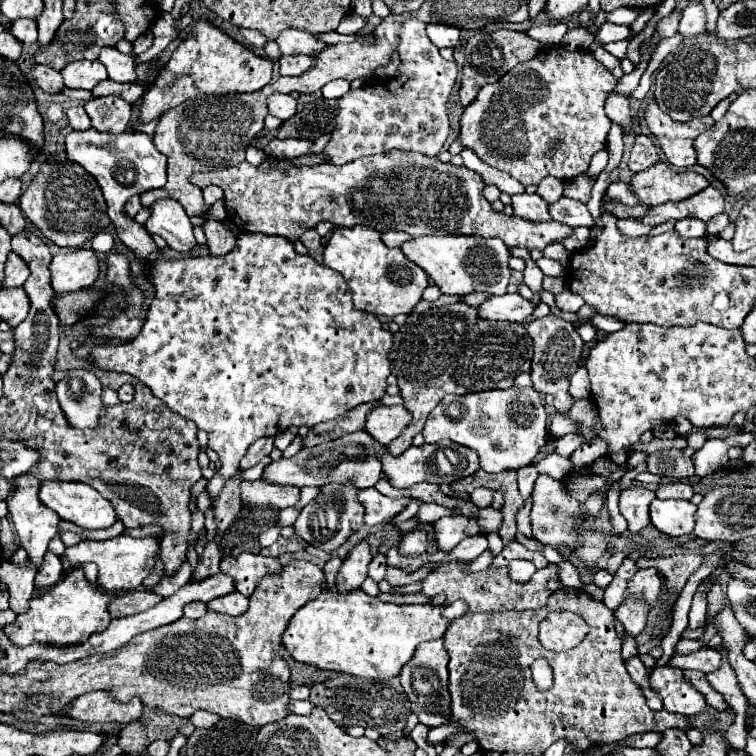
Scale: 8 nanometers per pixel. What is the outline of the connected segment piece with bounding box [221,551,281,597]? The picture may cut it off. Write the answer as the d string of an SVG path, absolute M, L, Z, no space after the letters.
M225 553L221 559L221 573L233 577L237 581L237 591L249 597L253 589L257 587L257 581L267 575L267 573L277 573L281 569L281 563L273 557L263 557L255 553L241 553L241 555L231 555Z

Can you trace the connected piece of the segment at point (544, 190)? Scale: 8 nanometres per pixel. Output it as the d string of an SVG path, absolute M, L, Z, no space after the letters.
M545 177L539 187L537 193L547 201L547 203L555 203L561 195L563 195L563 181L557 177Z

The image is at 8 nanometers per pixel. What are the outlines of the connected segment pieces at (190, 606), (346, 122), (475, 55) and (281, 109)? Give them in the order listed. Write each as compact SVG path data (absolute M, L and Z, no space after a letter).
M193 601L193 603L187 603L185 605L185 617L191 617L191 619L199 619L199 617L203 617L205 613L207 613L207 605L205 603L201 603L201 601Z
M407 19L401 29L401 73L395 79L379 79L373 85L349 91L339 99L337 125L331 141L323 149L333 165L383 153L387 149L417 151L435 157L449 135L447 101L457 81L459 69L455 61L445 61L439 49L429 41L425 23Z
M501 29L501 31L491 31L487 37L483 37L483 41L479 41L477 45L465 45L465 65L463 65L463 79L461 79L461 89L459 89L459 97L463 107L467 107L477 91L487 85L487 83L495 83L499 77L503 77L509 69L513 69L517 63L533 59L537 53L541 51L541 43L537 43L535 39L531 39L527 33L523 31L509 31L509 29Z
M275 93L273 97L269 97L269 113L279 117L281 121L293 117L295 115L295 107L297 107L297 101L291 95Z

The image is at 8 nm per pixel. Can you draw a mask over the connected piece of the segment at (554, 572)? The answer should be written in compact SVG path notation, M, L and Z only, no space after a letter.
M453 559L447 563L433 563L437 565L423 581L421 581L421 593L427 595L429 603L433 601L433 597L437 595L445 595L445 605L451 605L453 601L461 599L467 603L467 607L471 611L507 611L507 609L541 609L547 605L547 599L551 595L547 583L551 579L559 579L559 567L549 563L543 569L537 569L535 575L531 577L531 581L527 581L525 585L517 583L517 581L509 581L509 569L507 567L491 567L479 573L469 571L469 565L461 559Z

